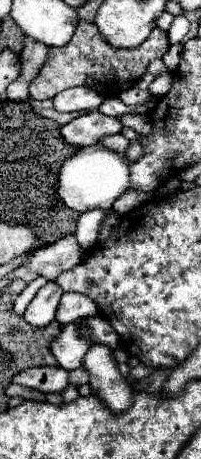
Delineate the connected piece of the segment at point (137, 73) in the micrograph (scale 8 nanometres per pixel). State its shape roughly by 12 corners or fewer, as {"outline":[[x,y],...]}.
{"outline":[[78,21],[30,83],[44,101],[80,85],[102,97],[134,87],[170,47],[154,27],[142,45],[112,47]]}

